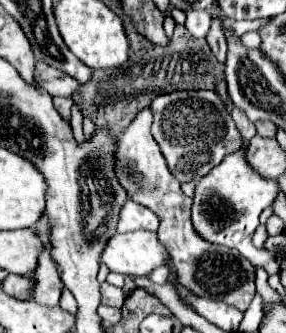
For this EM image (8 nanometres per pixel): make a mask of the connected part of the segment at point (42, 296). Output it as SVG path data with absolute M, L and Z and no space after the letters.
M45 216L41 220L41 224L37 226L37 232L41 236L41 240L45 242L45 252L41 254L39 260L39 268L35 272L37 278L37 286L33 290L33 300L39 304L59 304L59 296L61 296L61 280L57 276L57 268L53 268L53 260L49 256L49 242L45 236Z

